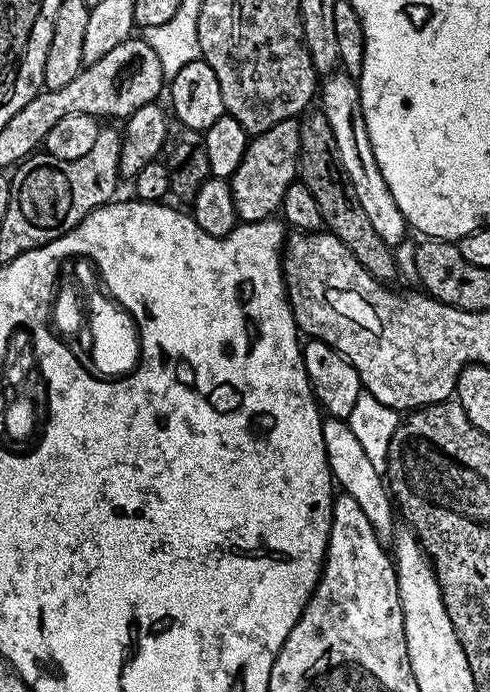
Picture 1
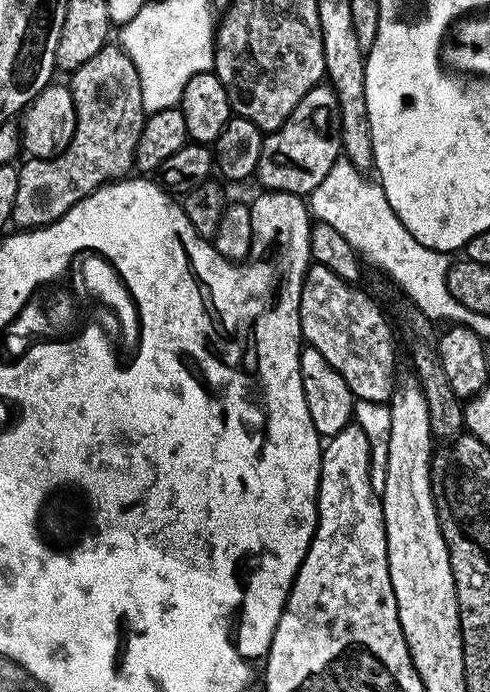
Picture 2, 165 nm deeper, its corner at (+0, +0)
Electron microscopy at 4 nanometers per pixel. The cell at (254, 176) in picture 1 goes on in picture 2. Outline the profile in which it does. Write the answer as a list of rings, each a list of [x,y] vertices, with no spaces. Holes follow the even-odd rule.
[[[321,82],[309,90],[306,98],[302,98],[302,102],[294,106],[290,118],[286,118],[284,125],[265,135],[255,174],[255,179],[260,180],[259,187],[270,192],[289,192],[301,198],[307,197],[322,182],[326,174],[330,173],[335,160],[342,156],[339,111],[340,103],[336,91],[327,83]]]

